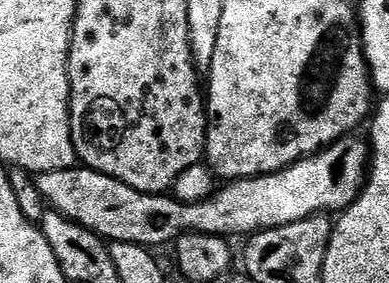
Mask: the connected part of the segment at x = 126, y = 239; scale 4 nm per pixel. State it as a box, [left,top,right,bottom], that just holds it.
[36,135,370,246]

